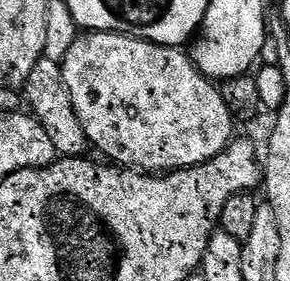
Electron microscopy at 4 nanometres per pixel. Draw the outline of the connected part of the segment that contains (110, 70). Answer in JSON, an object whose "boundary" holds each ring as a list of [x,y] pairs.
{"boundary":[[[109,32],[83,33],[68,48],[68,54],[62,61],[62,83],[68,88],[68,96],[72,96],[72,108],[76,108],[76,116],[80,116],[80,124],[88,136],[91,147],[102,154],[107,154],[111,163],[123,168],[133,168],[139,172],[169,172],[183,170],[189,166],[202,166],[212,160],[235,137],[236,119],[230,113],[228,104],[224,104],[221,89],[211,79],[205,78],[194,66],[189,53],[172,46],[161,46],[155,42],[145,42],[142,38],[131,38],[128,34],[112,34]]]}

